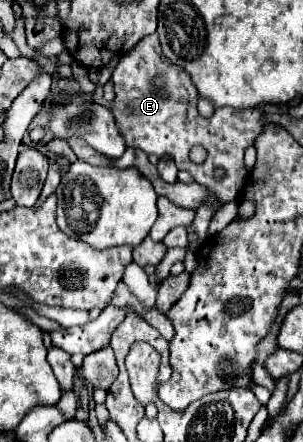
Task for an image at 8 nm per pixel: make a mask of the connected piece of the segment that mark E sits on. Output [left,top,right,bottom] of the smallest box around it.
[111,34,263,206]

